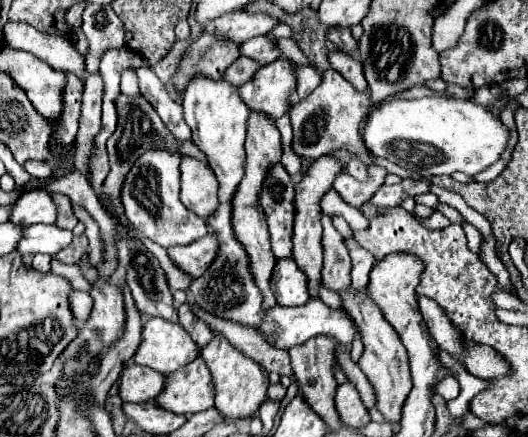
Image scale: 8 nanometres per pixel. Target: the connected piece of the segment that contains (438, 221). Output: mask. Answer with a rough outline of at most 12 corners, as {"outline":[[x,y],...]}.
{"outline":[[434,211],[430,219],[413,216],[423,227],[444,229],[450,221],[440,211]]}

